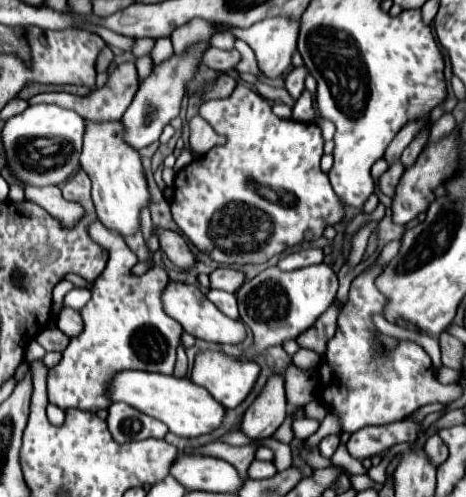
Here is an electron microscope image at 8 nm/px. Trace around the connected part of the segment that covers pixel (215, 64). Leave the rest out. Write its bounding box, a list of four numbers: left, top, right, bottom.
[202,47,242,73]

